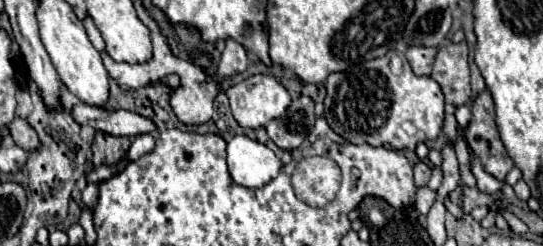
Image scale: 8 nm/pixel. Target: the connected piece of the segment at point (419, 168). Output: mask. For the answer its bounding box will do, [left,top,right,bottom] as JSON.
[415,162,431,186]

